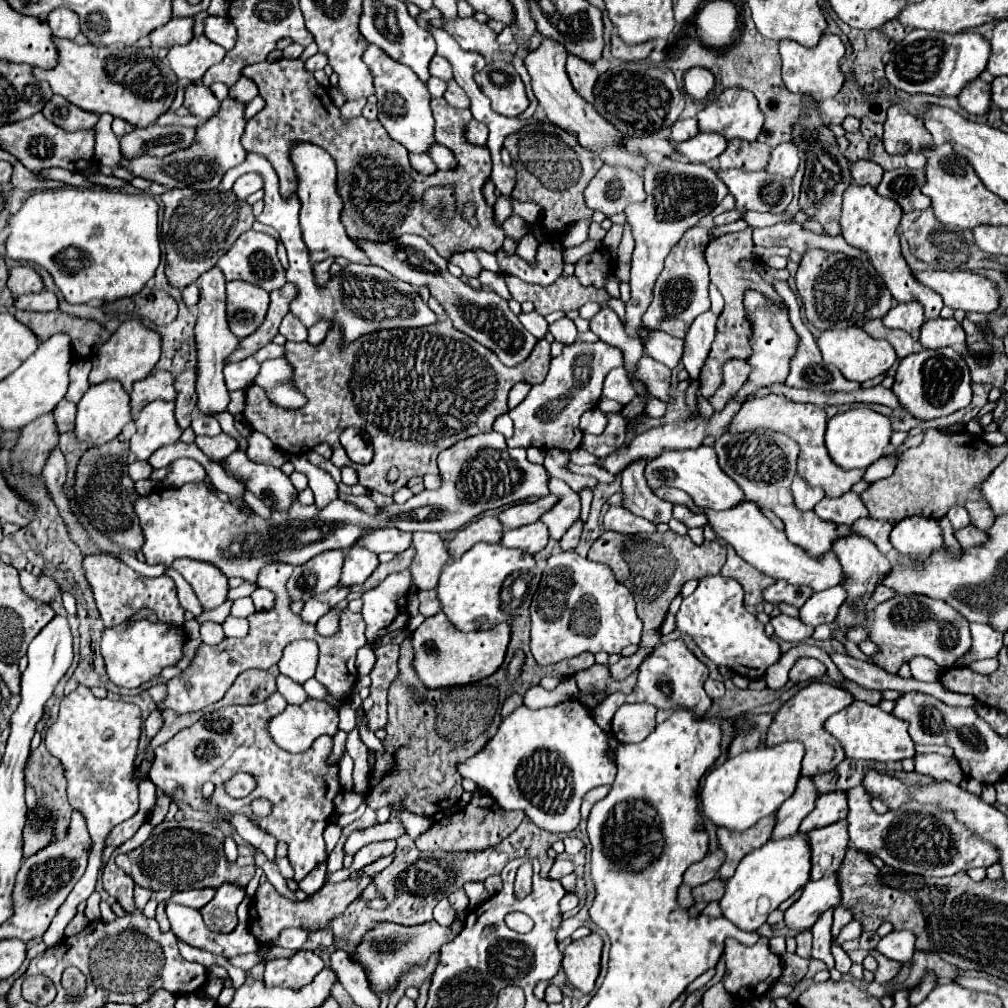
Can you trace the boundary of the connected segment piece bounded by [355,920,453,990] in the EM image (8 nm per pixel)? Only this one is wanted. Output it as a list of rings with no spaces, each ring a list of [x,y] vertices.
[[[435,920],[427,924],[419,924],[419,926],[399,926],[399,924],[383,922],[383,924],[377,924],[375,930],[363,936],[361,944],[357,946],[355,958],[361,962],[361,966],[369,970],[367,978],[375,990],[389,990],[391,986],[397,986],[397,980],[409,968],[417,964],[425,964],[427,958],[449,940],[453,940],[451,928],[439,926]]]

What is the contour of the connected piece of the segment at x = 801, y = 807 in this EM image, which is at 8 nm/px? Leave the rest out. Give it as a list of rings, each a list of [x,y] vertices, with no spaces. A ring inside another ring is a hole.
[[[801,776],[793,796],[789,800],[785,800],[781,804],[781,808],[777,810],[777,826],[773,830],[773,840],[793,836],[799,830],[801,820],[815,808],[817,796],[819,796],[819,792],[817,792],[813,780],[807,776]]]

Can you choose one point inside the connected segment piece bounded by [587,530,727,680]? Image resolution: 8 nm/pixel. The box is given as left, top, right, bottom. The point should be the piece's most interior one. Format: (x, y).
(654, 567)

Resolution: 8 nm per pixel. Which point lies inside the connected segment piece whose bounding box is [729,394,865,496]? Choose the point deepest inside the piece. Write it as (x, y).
(805, 423)

